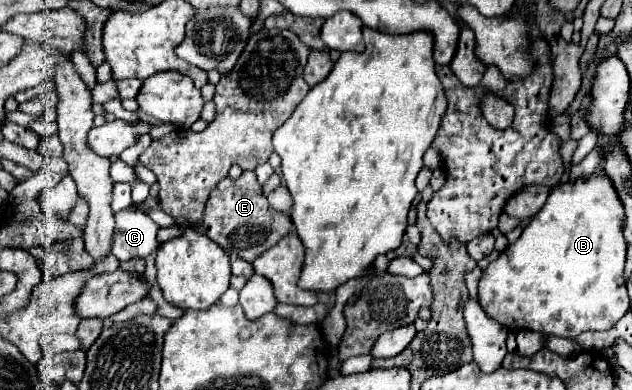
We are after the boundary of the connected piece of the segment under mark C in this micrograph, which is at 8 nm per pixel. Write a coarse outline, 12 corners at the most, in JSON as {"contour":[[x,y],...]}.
{"contour":[[144,210],[116,214],[112,254],[126,262],[158,248],[154,224]]}

